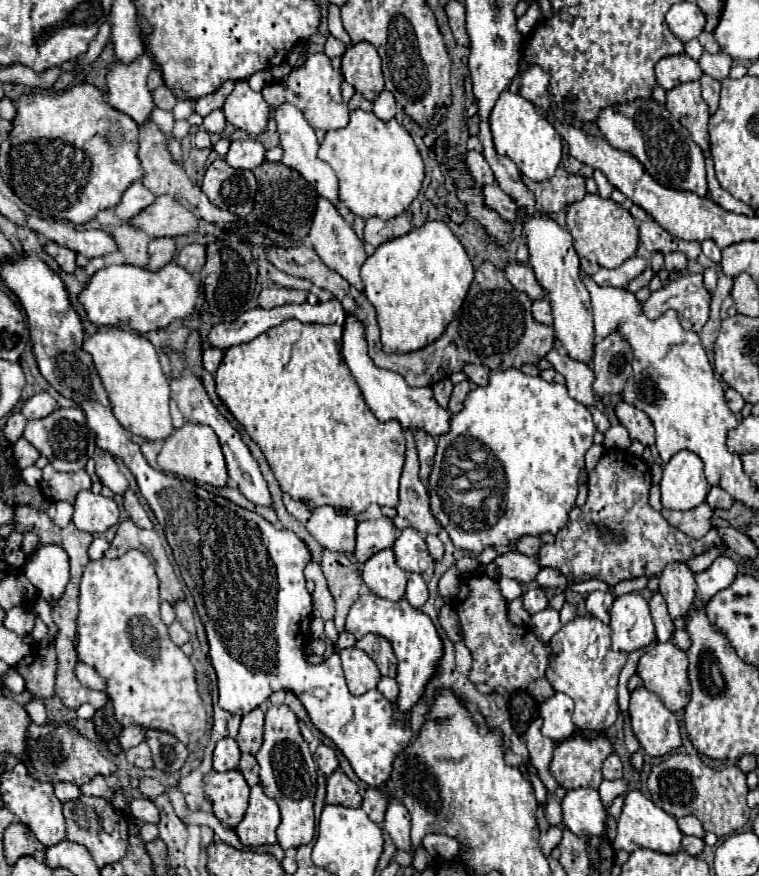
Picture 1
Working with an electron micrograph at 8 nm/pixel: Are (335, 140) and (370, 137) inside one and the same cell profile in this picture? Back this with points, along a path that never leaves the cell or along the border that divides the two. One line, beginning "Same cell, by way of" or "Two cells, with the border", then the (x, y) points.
Same cell, by way of (367, 133)

